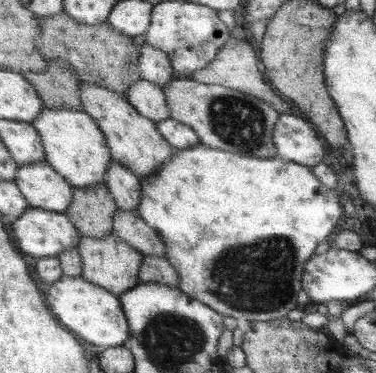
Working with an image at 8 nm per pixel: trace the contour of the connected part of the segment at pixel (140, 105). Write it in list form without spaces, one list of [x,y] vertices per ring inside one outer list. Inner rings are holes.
[[[141,78],[133,83],[127,97],[137,112],[156,123],[172,116],[164,88],[150,80]]]

